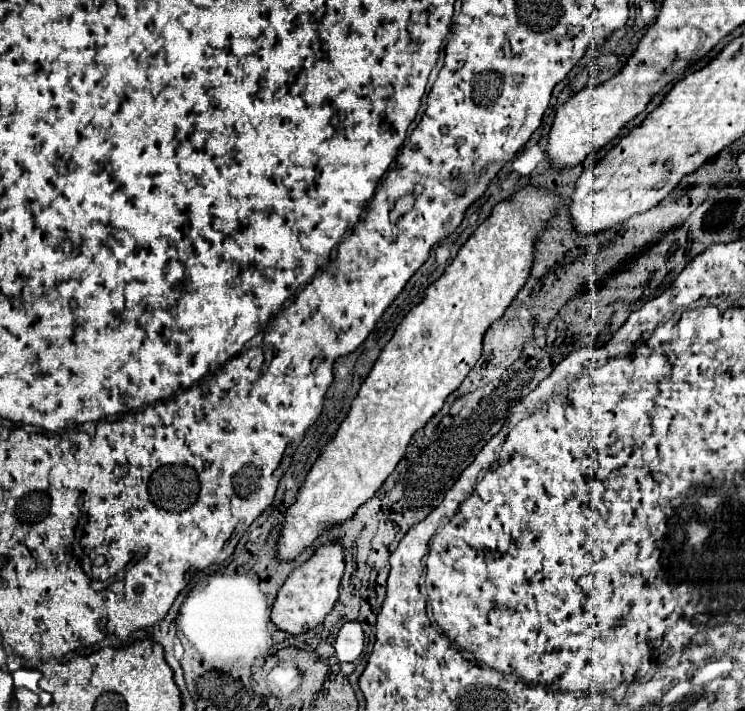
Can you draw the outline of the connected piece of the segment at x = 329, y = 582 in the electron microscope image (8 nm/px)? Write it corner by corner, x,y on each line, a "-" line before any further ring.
327,541
313,553
311,559
307,559
305,563
301,563
289,573
287,581
279,589
277,599
273,603
273,611
271,611
273,623
281,631
291,635
299,635
315,629
339,599
339,585
341,585
343,571
345,571
345,547
341,545
341,541

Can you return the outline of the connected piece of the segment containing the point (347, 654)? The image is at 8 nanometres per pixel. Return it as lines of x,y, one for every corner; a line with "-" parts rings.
357,621
345,623
335,641
335,655
339,661
353,661
363,651
363,629

